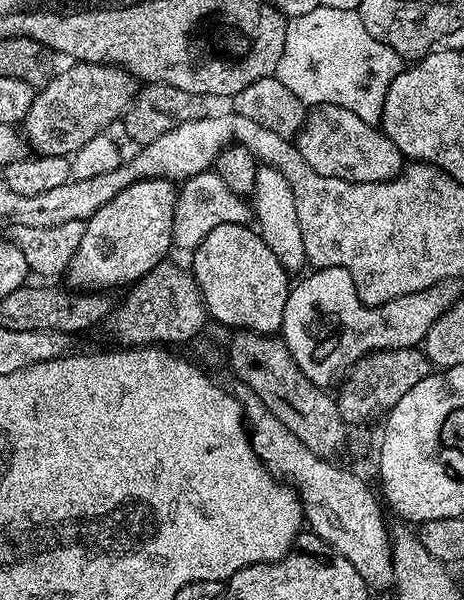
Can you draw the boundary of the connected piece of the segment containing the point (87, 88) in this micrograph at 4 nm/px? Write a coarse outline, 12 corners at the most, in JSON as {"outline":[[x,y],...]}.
{"outline":[[72,62],[21,124],[36,156],[75,154],[118,124],[135,76]]}

